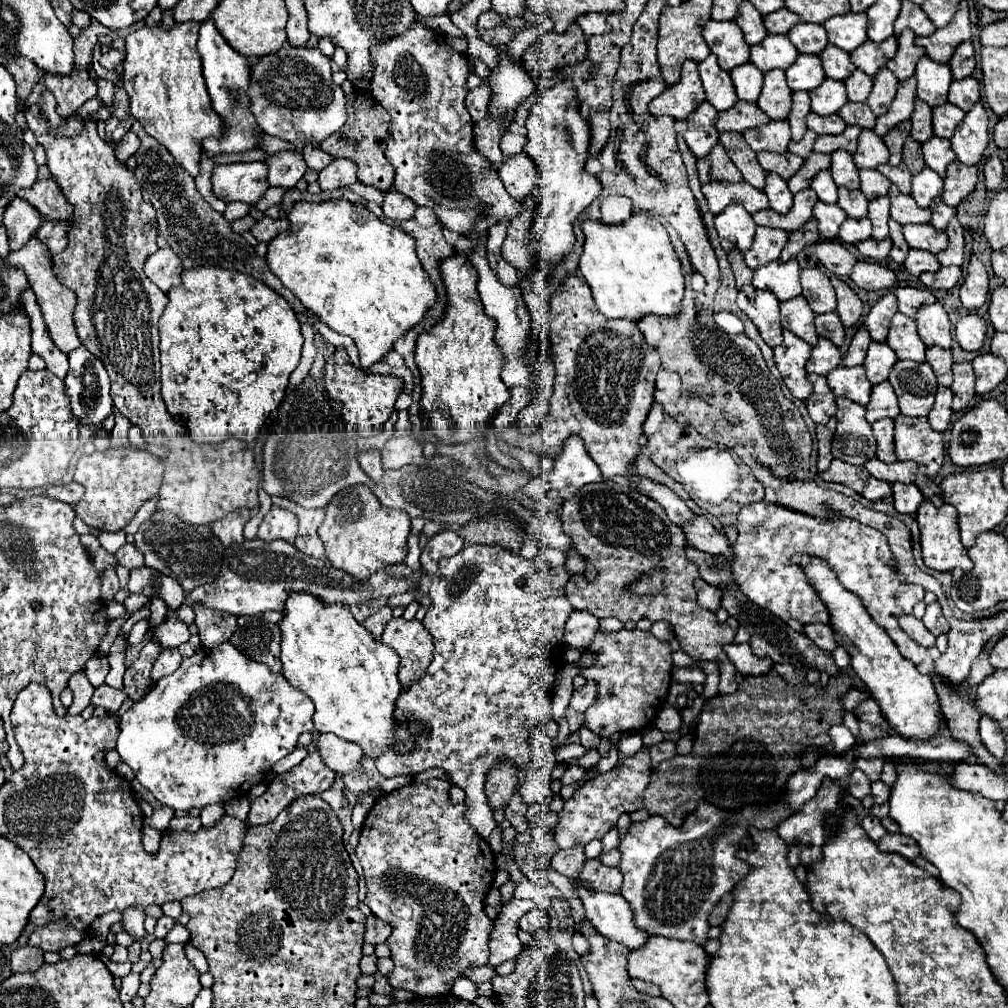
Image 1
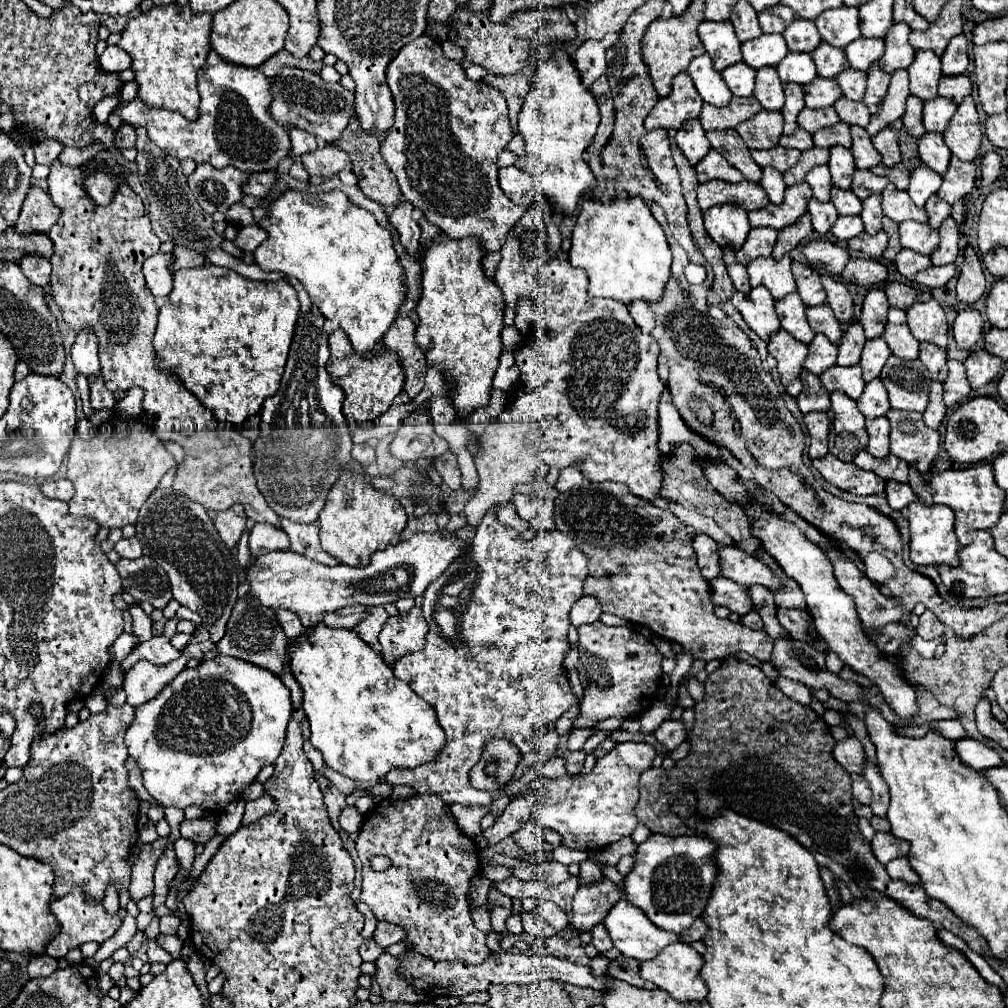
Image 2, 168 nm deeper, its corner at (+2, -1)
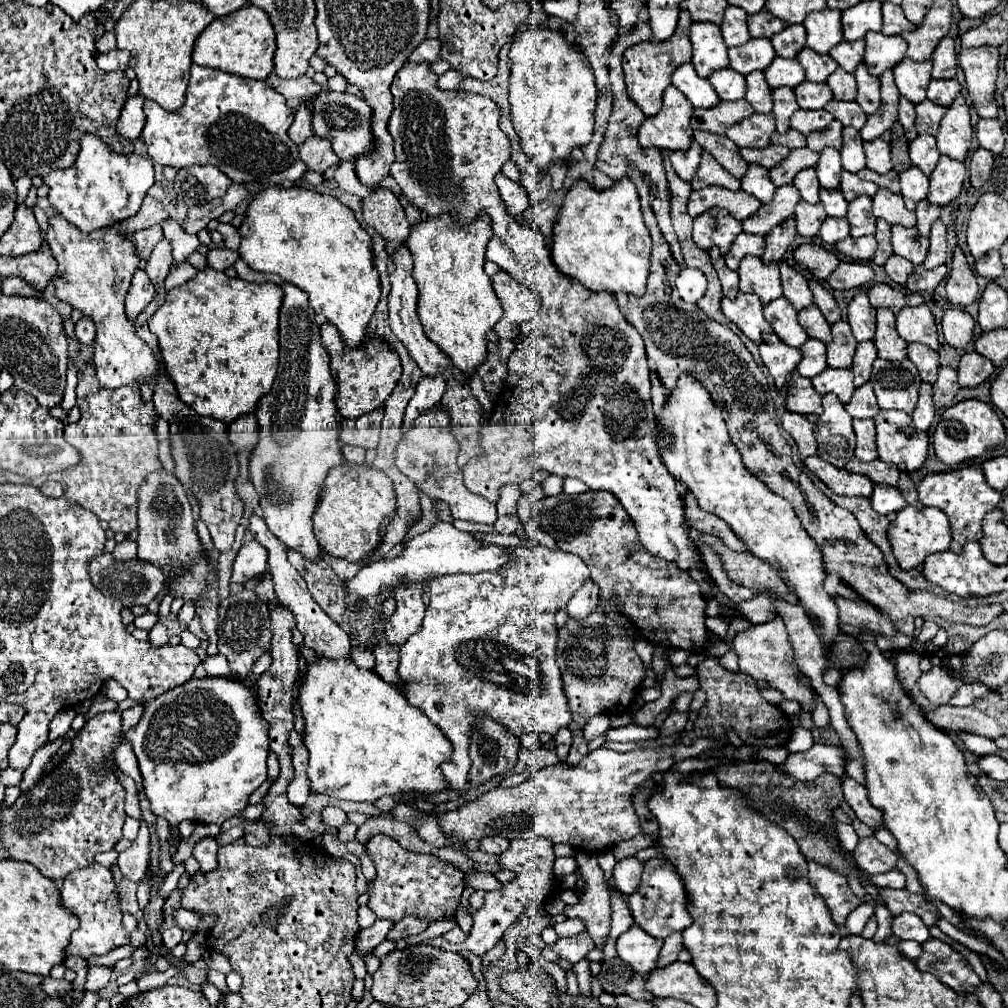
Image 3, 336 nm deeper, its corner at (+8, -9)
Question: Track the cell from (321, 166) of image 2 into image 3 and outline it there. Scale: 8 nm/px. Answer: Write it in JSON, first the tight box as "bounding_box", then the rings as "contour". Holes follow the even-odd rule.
{"bounding_box":[300,136,340,172],"contour":[[[312,136],[310,140],[306,140],[300,146],[300,156],[306,162],[306,166],[310,170],[316,170],[316,172],[324,172],[332,164],[340,162],[338,156],[334,156],[334,152],[332,152],[330,142],[324,140],[324,138],[320,138],[320,136]]]}

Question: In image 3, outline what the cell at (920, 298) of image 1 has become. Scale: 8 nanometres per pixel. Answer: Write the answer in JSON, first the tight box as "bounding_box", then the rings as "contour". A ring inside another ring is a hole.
{"bounding_box":[868,284,908,314],"contour":[[[874,284],[868,288],[868,298],[874,308],[890,308],[894,314],[908,304],[908,298],[904,292],[888,286],[888,284]]]}

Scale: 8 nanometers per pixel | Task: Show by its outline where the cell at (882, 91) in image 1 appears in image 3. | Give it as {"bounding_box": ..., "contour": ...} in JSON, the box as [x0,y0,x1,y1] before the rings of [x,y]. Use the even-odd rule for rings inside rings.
{"bounding_box":[854,62,880,114],"contour":[[[864,62],[858,64],[854,76],[858,82],[856,102],[862,106],[866,114],[874,114],[880,108],[880,80],[866,70]]]}

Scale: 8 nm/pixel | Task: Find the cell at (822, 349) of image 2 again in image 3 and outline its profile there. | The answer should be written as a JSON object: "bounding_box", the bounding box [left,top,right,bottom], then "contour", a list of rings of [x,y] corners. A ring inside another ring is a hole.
{"bounding_box":[798,338,828,378],"contour":[[[810,338],[806,344],[802,344],[802,362],[798,364],[798,372],[804,378],[814,378],[816,374],[820,374],[822,370],[828,368],[826,364],[826,344],[818,342],[814,338]]]}

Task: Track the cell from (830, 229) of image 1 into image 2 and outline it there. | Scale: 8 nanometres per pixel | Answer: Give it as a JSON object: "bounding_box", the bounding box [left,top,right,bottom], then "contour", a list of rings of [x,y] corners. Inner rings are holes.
{"bounding_box":[808,198,838,236],"contour":[[[812,198],[808,202],[808,212],[812,216],[812,226],[820,236],[826,236],[832,228],[832,224],[838,220],[838,212],[832,202],[820,202]]]}

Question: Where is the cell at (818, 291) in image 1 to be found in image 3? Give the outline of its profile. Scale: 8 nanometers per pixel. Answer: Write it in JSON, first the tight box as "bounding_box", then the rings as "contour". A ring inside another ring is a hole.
{"bounding_box":[780,262,812,310],"contour":[[[780,262],[780,276],[782,276],[782,288],[784,288],[784,296],[792,302],[792,306],[796,310],[804,310],[806,306],[812,304],[812,292],[808,288],[806,278],[796,272],[792,266],[788,266],[786,262]]]}

